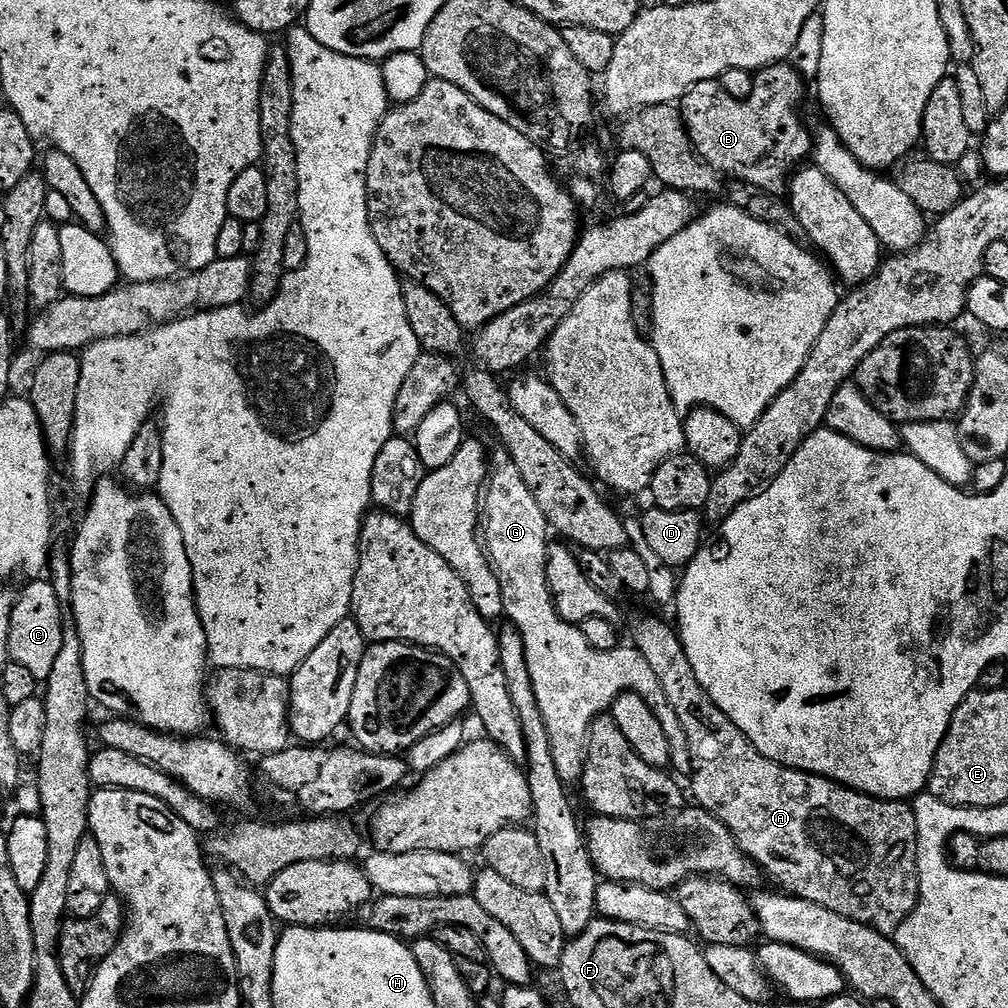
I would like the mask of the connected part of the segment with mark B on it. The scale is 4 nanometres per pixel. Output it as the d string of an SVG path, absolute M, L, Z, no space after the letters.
M776 63L755 73L752 92L744 100L730 95L719 80L707 80L694 85L678 107L701 160L725 178L783 197L788 181L812 155L814 132L800 117L804 84L805 77L791 63Z

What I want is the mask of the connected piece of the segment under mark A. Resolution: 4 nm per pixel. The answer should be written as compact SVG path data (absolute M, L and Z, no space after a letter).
M636 616L632 620L632 640L631 643L646 658L647 664L654 670L658 682L662 682L662 691L666 693L666 698L670 701L670 706L674 706L674 714L678 714L678 722L682 722L682 730L686 730L686 742L690 742L690 762L692 771L692 792L696 795L695 803L699 807L705 808L710 814L714 814L730 830L730 834L738 842L738 846L756 863L761 873L773 880L777 889L783 890L787 895L796 896L799 900L806 902L818 902L818 906L826 906L826 910L834 910L834 914L842 914L842 918L850 918L859 924L868 924L874 930L881 932L883 936L892 936L910 918L914 906L920 897L920 887L918 886L918 826L914 818L914 810L911 803L902 800L880 800L876 796L867 796L864 792L859 792L853 788L847 788L845 784L831 780L828 776L816 776L813 772L799 772L796 768L787 768L754 750L754 746L718 710L718 706L712 704L710 694L702 690L702 682L694 678L694 666L690 666L690 658L686 658L686 650L680 641L680 633L671 623L659 620L656 616Z

